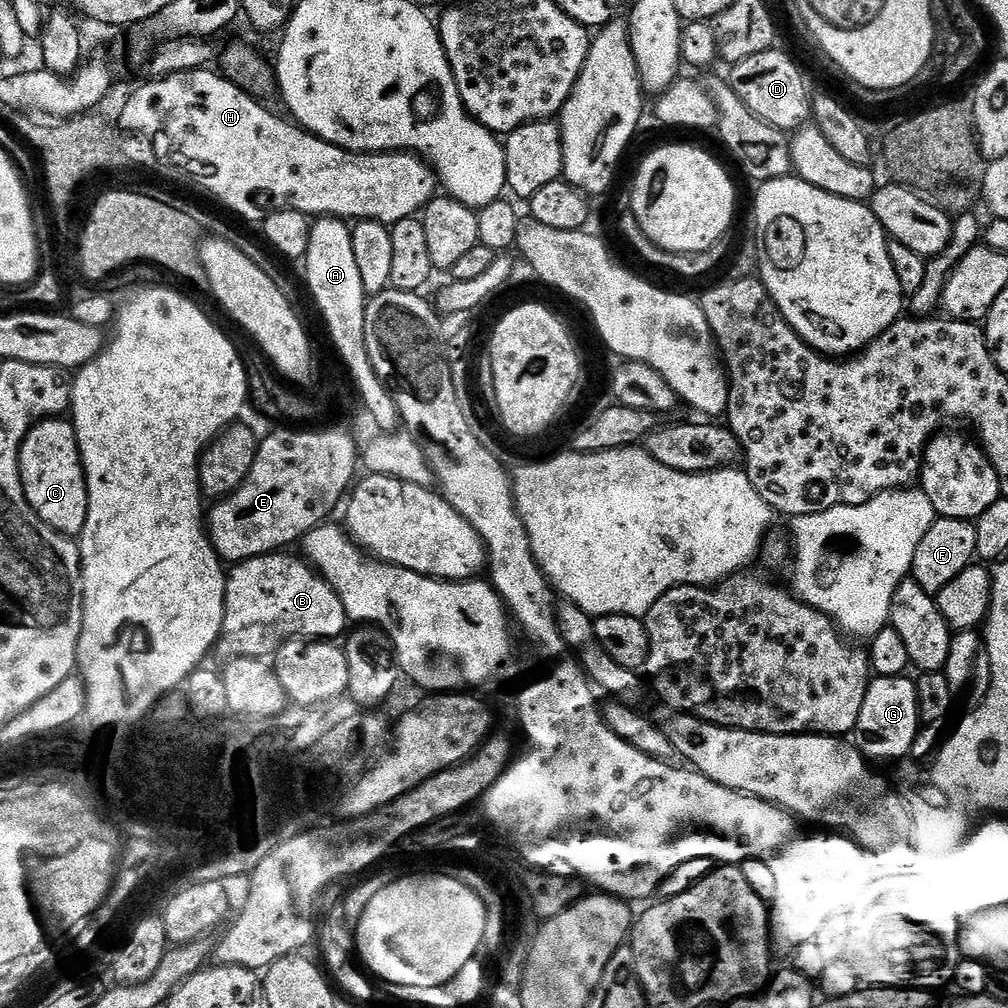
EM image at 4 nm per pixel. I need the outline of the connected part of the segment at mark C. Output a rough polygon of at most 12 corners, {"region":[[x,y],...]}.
{"region":[[41,420],[20,443],[34,514],[79,537],[88,483],[76,430]]}

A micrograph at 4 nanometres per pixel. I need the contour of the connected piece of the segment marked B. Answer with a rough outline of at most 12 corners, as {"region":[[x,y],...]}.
{"region":[[288,554],[227,573],[218,652],[271,657],[335,641],[336,591]]}

